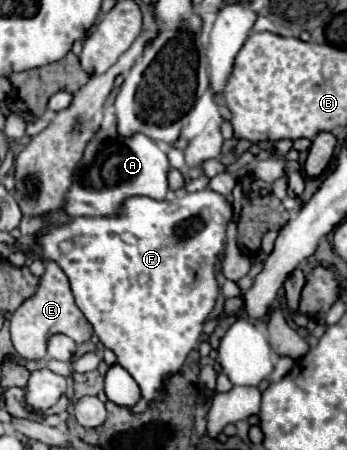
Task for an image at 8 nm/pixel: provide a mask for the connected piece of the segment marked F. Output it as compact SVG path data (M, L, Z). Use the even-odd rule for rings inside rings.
M202 189L196 193L182 193L182 195L176 195L174 201L170 201L170 199L156 201L150 197L130 197L124 203L122 213L118 217L76 217L68 225L60 225L54 231L50 231L48 235L42 235L38 241L38 249L32 249L32 253L38 253L42 259L52 259L64 269L64 273L70 279L70 287L76 297L76 305L86 315L86 319L92 323L94 333L104 343L104 347L108 347L116 353L118 365L122 365L136 379L136 383L140 385L142 397L148 401L152 401L158 395L158 391L162 387L162 379L166 375L178 373L180 367L184 365L188 353L198 347L198 339L200 339L204 321L210 315L210 311L214 309L214 303L218 297L218 281L216 281L216 267L214 265L216 265L218 257L222 255L224 239L226 239L226 225L232 219L232 213L234 213L232 201L212 189Z

